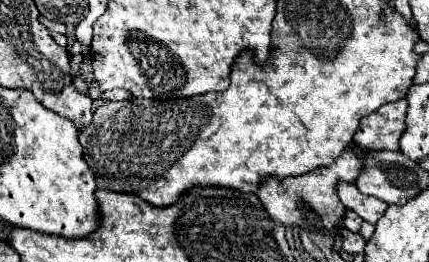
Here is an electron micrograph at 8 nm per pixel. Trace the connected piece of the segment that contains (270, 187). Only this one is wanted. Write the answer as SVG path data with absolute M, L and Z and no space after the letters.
M344 151L330 167L322 167L322 169L314 169L310 173L304 173L300 177L264 177L264 181L260 181L260 189L256 191L256 195L260 197L260 201L264 203L266 211L270 213L270 217L282 225L300 225L302 217L300 211L296 207L298 199L304 201L308 207L312 207L316 213L320 213L322 223L324 223L324 231L330 231L334 225L340 223L340 217L344 215L344 205L340 203L338 195L336 195L336 183L340 179L354 183L356 177L360 173L360 159L356 157L354 151Z

